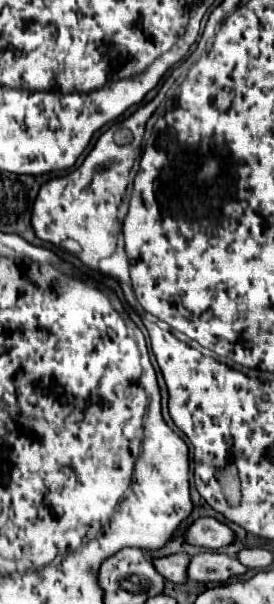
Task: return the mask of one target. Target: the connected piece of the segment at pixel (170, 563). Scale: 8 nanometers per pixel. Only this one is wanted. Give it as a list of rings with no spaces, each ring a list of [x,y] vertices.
[[[179,553],[179,555],[169,555],[169,557],[161,557],[155,559],[155,567],[159,569],[159,573],[173,583],[185,583],[187,581],[187,567],[189,567],[191,557],[187,553]]]

